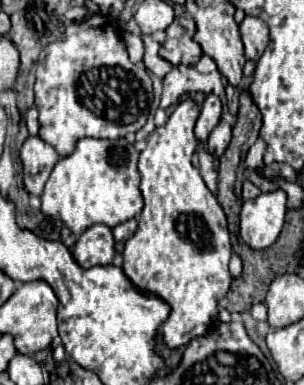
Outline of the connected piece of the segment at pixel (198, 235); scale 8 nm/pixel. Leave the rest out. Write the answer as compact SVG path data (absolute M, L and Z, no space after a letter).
M185 100L185 102L179 102L177 108L173 110L173 114L169 116L167 124L161 126L161 128L155 128L155 132L147 138L147 148L141 152L139 156L139 174L141 174L141 194L143 194L143 200L145 200L145 206L143 206L143 212L139 216L139 226L137 226L137 232L127 240L125 244L125 250L123 250L123 272L125 276L131 280L131 284L141 290L141 292L147 292L147 294L153 294L157 298L161 298L163 302L169 304L171 308L171 314L169 318L161 324L161 334L163 334L163 342L167 348L181 348L185 344L189 344L193 338L199 338L203 336L209 326L211 326L211 320L217 318L219 314L219 300L227 294L233 278L229 274L229 258L231 258L231 240L229 240L229 230L227 230L227 218L225 218L225 212L221 208L221 204L217 202L215 194L207 188L207 184L203 182L201 174L199 174L199 160L197 160L197 138L193 134L193 128L195 128L195 122L199 118L199 106L193 102L193 100Z

